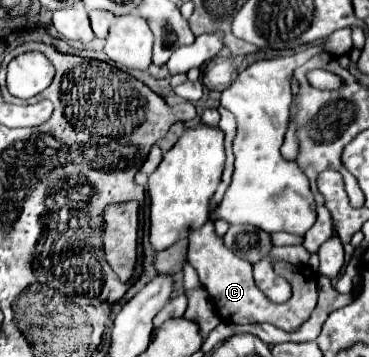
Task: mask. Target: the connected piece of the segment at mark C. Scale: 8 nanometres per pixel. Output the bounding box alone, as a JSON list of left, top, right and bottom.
[187,221,317,333]

